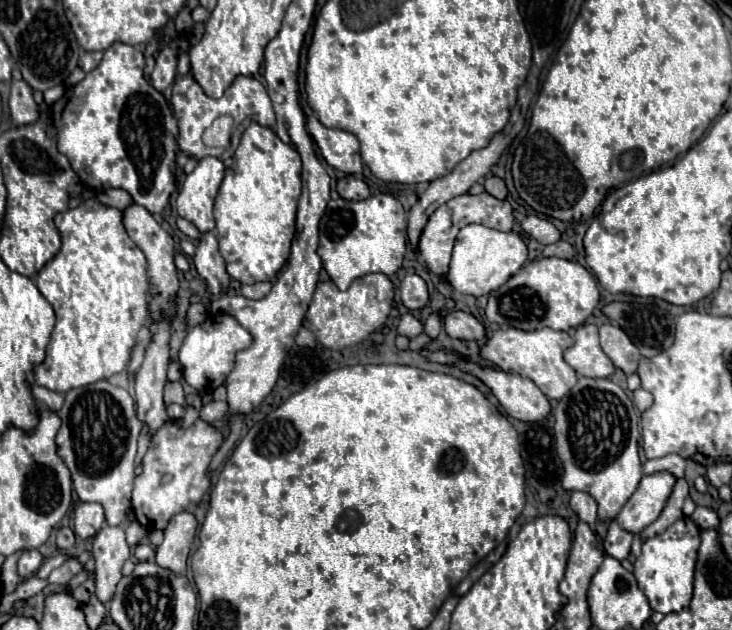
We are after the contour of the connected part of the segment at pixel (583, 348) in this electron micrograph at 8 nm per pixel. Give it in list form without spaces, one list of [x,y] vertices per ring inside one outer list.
[[[582,324],[574,332],[574,346],[564,352],[564,360],[586,378],[610,378],[614,374],[612,360],[602,352],[598,344],[598,328],[594,324]]]

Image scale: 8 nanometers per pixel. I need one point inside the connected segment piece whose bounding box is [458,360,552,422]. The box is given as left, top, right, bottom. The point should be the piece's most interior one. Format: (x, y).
(521, 398)

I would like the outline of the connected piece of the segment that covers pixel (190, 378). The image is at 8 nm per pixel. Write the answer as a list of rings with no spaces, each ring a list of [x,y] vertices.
[[[210,314],[202,324],[194,326],[180,348],[180,364],[184,380],[196,388],[200,394],[210,394],[222,386],[234,366],[234,356],[252,344],[252,334],[238,324],[234,316]]]

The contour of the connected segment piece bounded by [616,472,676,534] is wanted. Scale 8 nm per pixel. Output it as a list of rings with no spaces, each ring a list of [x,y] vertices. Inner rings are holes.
[[[666,472],[644,476],[638,490],[630,496],[616,518],[620,528],[630,534],[640,534],[646,526],[650,526],[660,516],[674,482],[676,478]]]

